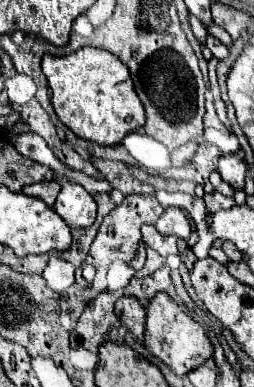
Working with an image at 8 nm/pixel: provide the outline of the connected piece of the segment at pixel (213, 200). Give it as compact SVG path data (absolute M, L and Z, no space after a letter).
M213 192L213 194L205 194L203 196L209 212L217 212L217 210L227 210L229 206L235 206L235 200L229 198L229 196L223 196L219 192Z

